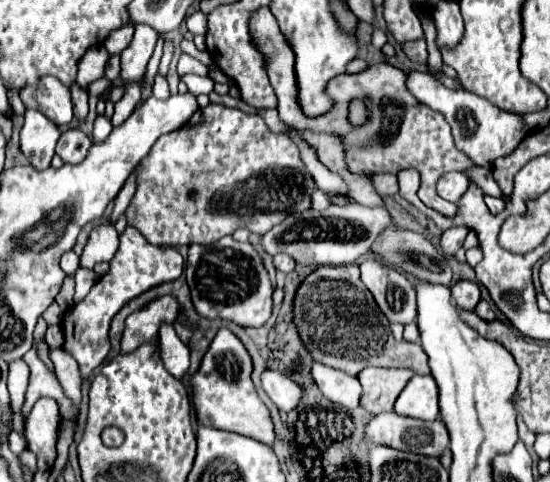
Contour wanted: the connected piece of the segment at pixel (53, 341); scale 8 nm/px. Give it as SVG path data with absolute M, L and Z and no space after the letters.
M48 326L44 340L46 340L46 344L48 344L50 348L62 346L62 340L64 340L64 338L62 338L62 330L60 330L60 326Z

